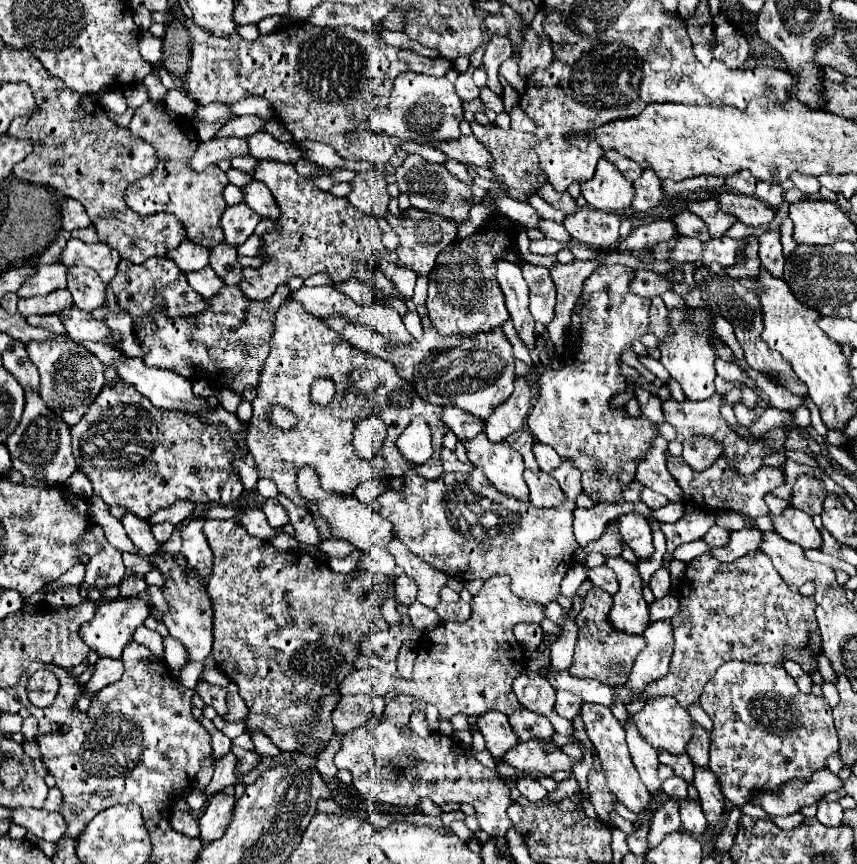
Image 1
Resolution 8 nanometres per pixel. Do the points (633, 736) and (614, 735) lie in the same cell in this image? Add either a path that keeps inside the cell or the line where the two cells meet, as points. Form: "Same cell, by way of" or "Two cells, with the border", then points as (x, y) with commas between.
Two cells, with the border (623, 725), (632, 762), (636, 766), (642, 782), (646, 785), (647, 791), (650, 791), (650, 794), (655, 799)

